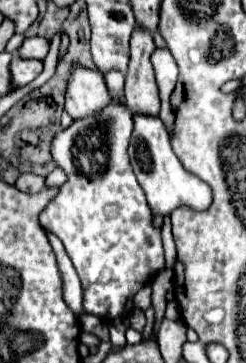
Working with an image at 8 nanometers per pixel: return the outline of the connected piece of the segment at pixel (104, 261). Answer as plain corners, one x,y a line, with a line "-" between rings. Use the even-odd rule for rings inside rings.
111,99
111,105
107,105
99,117
83,117
73,121
67,129
55,133
51,141
51,157
55,159
55,165
65,171
67,181
59,187
57,197
41,213
41,225
63,241
65,251
81,279
83,311
105,321
131,315
135,293
149,285
165,269
161,229
153,225
145,193
135,179
127,155
131,129
133,113
125,103

